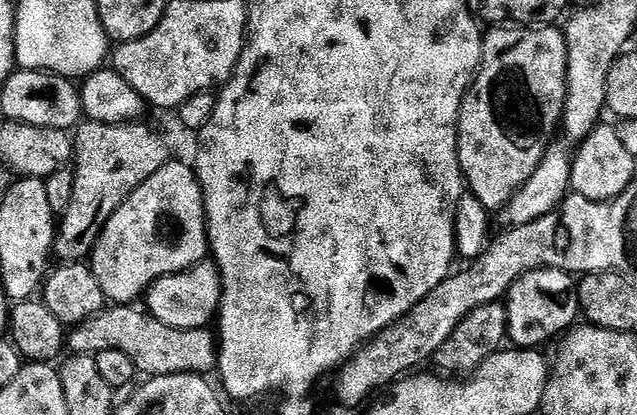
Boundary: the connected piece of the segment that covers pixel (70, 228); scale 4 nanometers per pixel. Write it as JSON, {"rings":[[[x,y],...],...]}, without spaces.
{"rings":[[[86,122],[77,129],[72,161],[74,189],[65,212],[61,213],[60,223],[57,225],[54,238],[54,252],[59,261],[85,261],[93,253],[94,244],[98,241],[98,236],[102,233],[102,228],[108,222],[108,218],[112,218],[112,214],[117,208],[145,180],[152,178],[152,174],[156,174],[156,170],[160,170],[171,159],[170,148],[162,141],[161,134],[153,132],[146,124],[138,123],[95,124],[93,122]]]}

